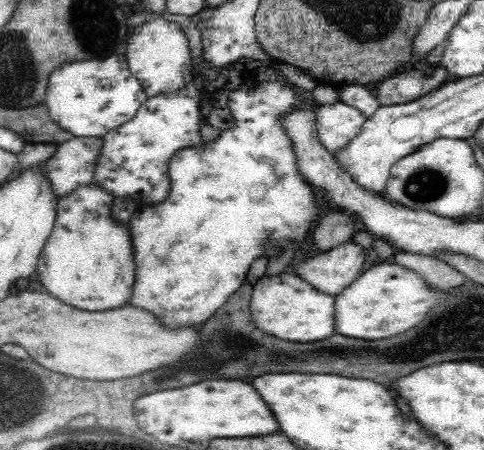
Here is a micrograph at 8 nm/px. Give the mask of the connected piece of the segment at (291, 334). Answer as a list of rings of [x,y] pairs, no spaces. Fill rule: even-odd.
[[[293,272],[261,278],[251,298],[253,322],[267,334],[289,342],[319,342],[335,332],[335,296],[323,294]]]

